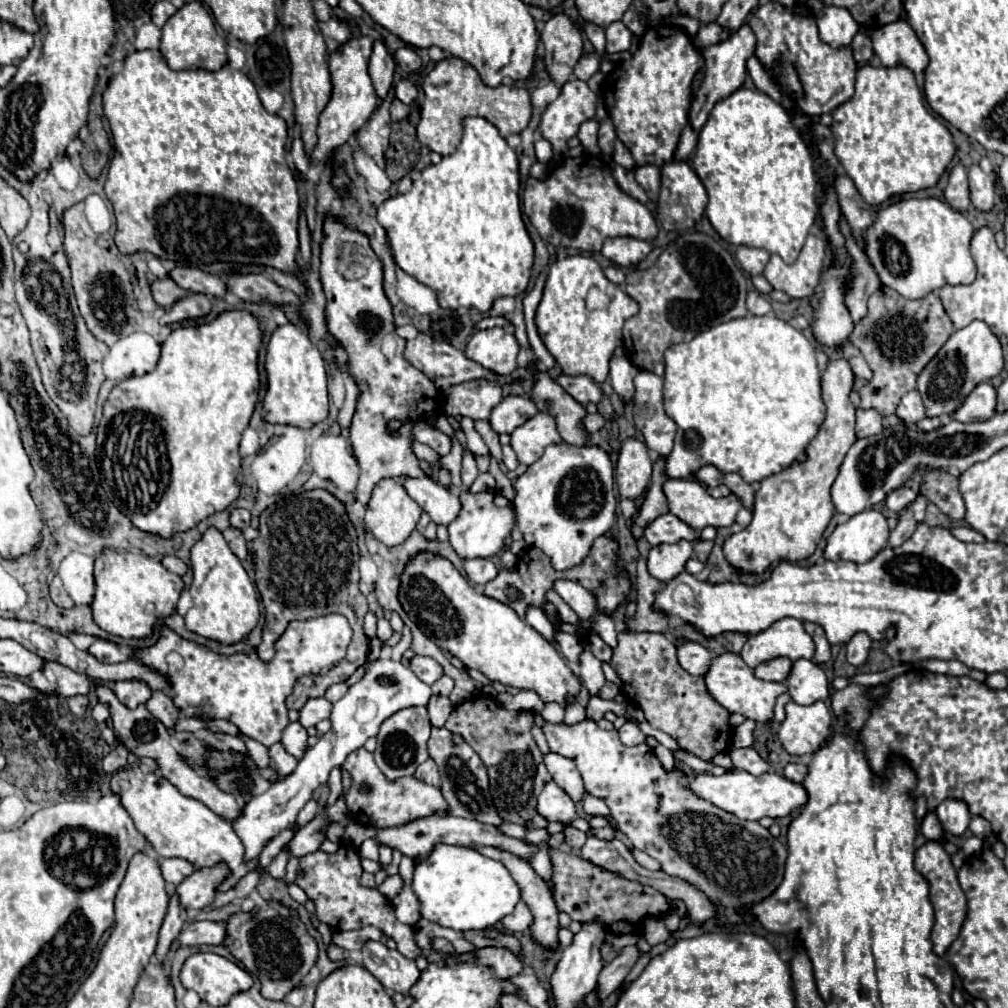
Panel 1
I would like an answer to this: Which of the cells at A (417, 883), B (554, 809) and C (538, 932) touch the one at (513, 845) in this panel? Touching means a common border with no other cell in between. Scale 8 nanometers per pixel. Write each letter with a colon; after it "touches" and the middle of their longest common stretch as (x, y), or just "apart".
A: touches (452, 844)
B: apart
C: touches (505, 851)

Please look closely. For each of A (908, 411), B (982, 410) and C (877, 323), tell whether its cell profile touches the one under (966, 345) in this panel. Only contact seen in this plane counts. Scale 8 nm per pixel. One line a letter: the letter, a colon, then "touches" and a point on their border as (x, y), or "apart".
A: touches (922, 400)
B: touches (967, 396)
C: touches (932, 357)

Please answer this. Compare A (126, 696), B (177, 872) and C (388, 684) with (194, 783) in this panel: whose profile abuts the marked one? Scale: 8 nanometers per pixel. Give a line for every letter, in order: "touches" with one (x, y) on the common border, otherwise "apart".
A: touches (124, 703)
B: apart
C: touches (240, 812)

